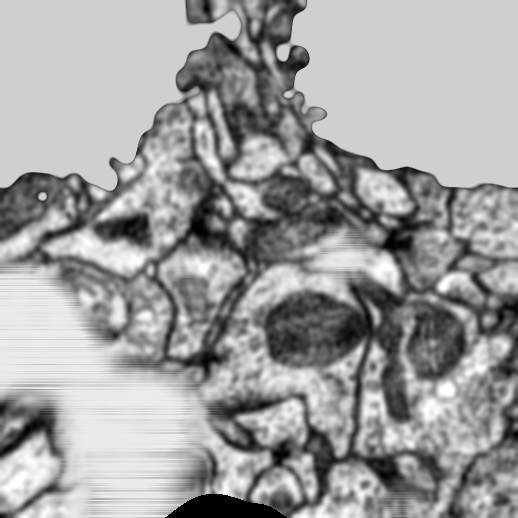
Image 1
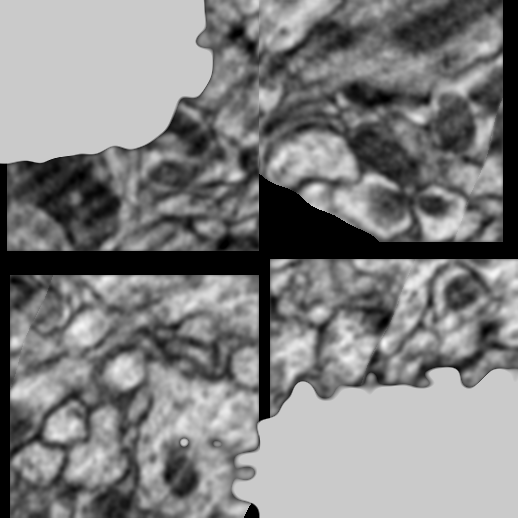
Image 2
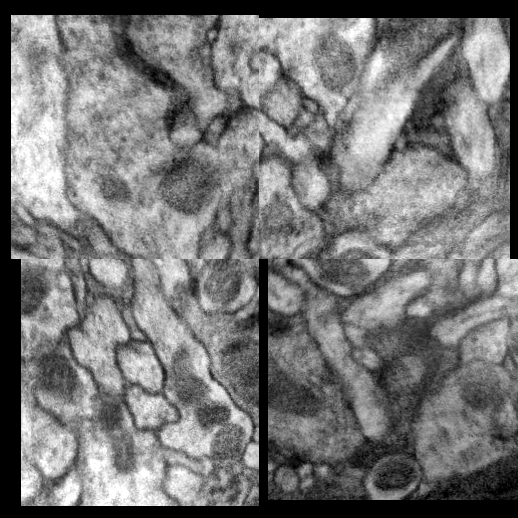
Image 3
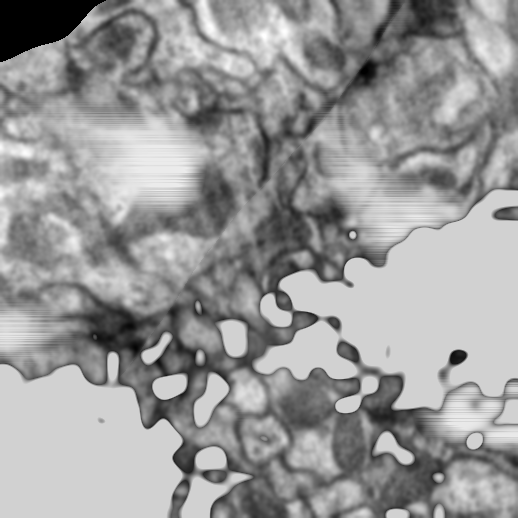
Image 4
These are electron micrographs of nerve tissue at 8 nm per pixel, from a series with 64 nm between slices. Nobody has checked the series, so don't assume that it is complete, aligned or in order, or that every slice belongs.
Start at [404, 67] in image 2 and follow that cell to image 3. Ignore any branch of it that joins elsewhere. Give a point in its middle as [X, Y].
[277, 382]

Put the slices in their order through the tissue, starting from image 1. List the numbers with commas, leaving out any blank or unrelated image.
1, 4, 2, 3

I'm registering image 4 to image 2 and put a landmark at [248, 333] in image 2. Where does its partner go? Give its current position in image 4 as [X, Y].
[18, 296]

